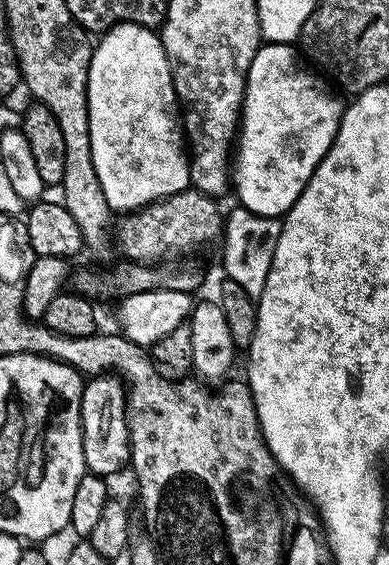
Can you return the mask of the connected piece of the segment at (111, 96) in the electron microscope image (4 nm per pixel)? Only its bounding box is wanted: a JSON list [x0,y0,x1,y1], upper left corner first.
[87,23,191,213]

